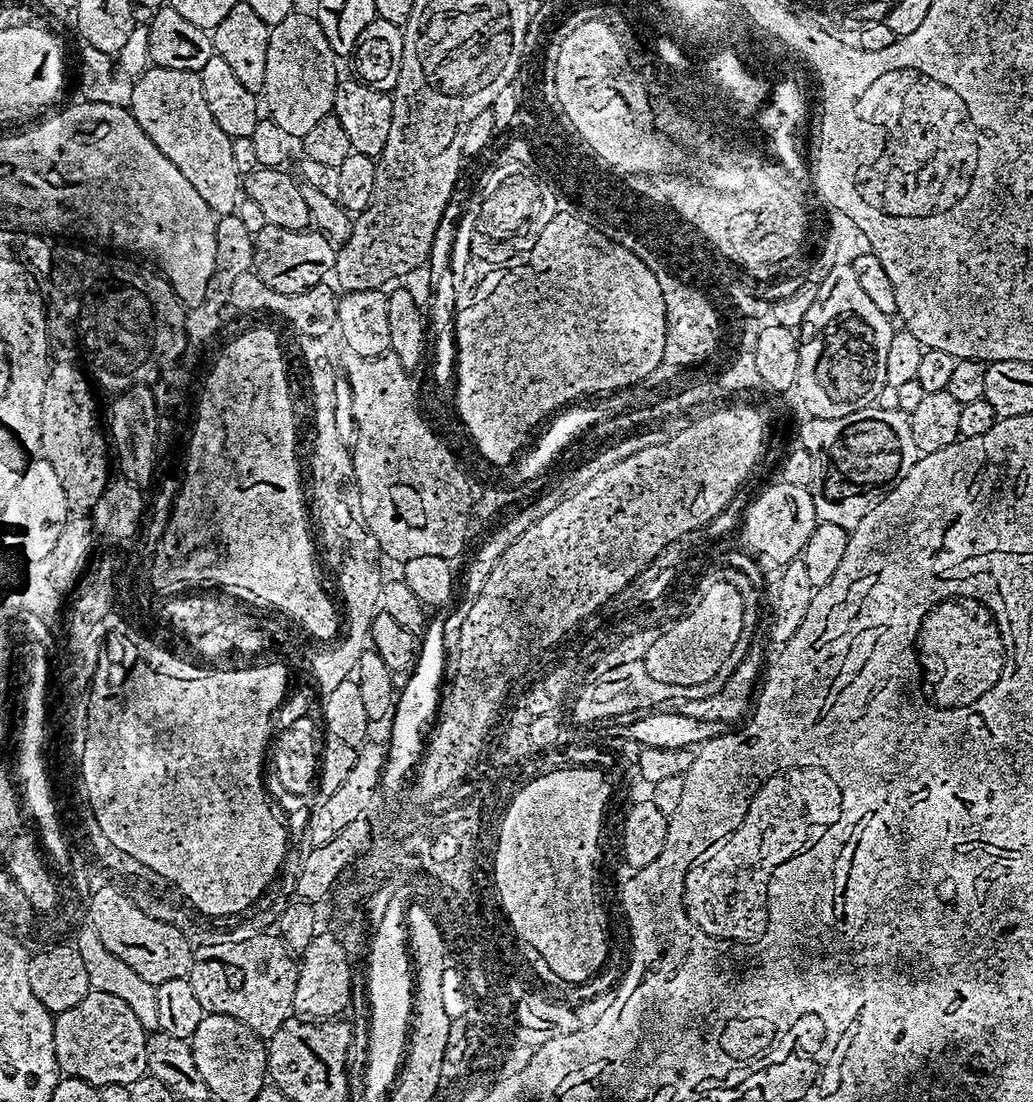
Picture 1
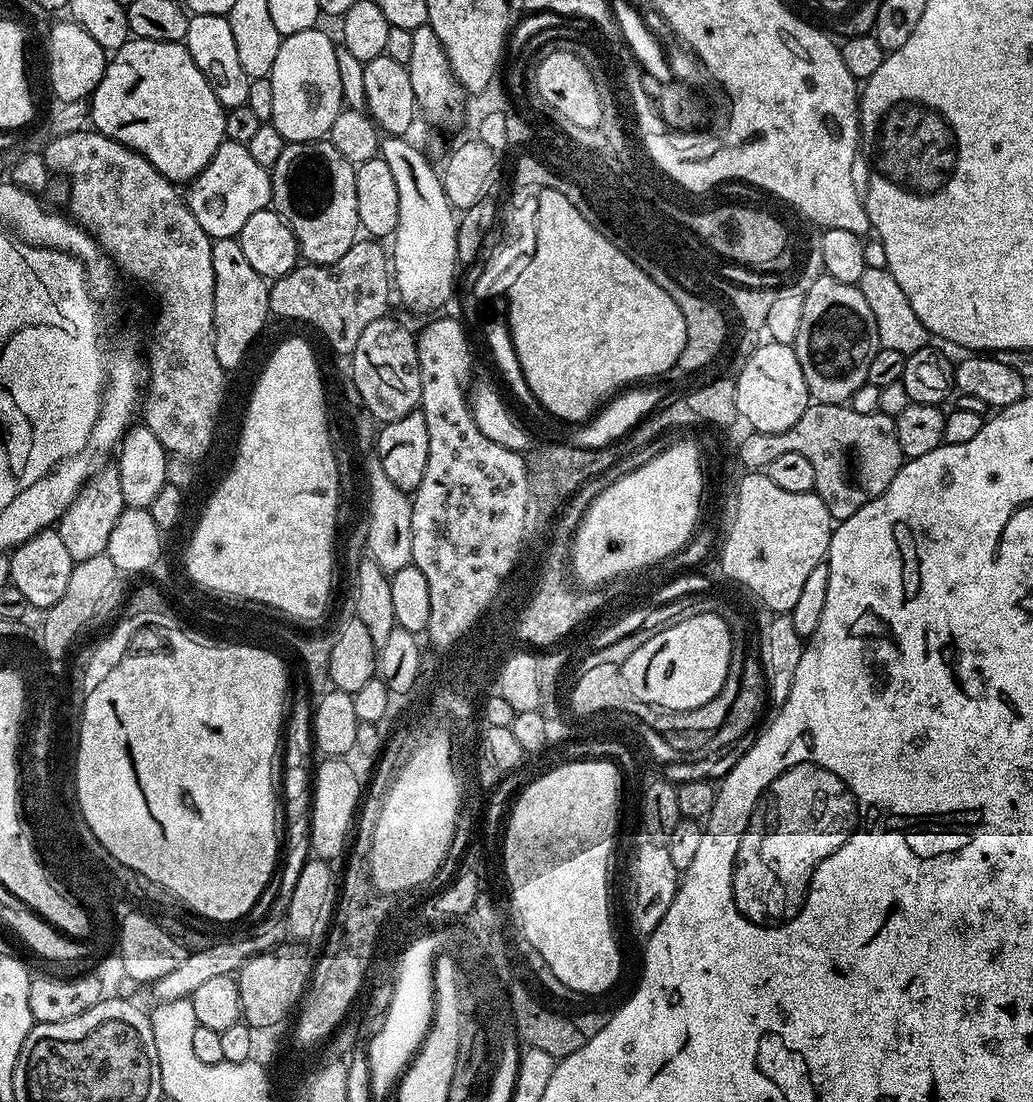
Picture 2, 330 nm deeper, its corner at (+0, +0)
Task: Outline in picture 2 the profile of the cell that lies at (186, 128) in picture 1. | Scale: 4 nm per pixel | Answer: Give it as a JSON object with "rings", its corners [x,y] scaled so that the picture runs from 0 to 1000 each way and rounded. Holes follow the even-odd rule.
{"rings":[[[125,34],[119,42],[111,44],[107,48],[106,54],[101,59],[101,66],[95,74],[95,78],[90,82],[87,88],[87,113],[92,119],[103,122],[103,125],[110,125],[114,129],[118,129],[122,133],[128,134],[134,140],[137,140],[161,162],[167,165],[185,164],[187,160],[193,158],[196,153],[203,147],[203,143],[207,143],[207,140],[211,136],[211,132],[217,130],[217,103],[218,98],[211,93],[211,89],[207,89],[207,82],[203,82],[203,74],[199,74],[199,71],[196,67],[196,64],[192,64],[192,60],[188,60],[188,53],[184,53],[182,44],[177,39],[169,40],[168,38],[149,38],[148,36],[134,36]]]}

